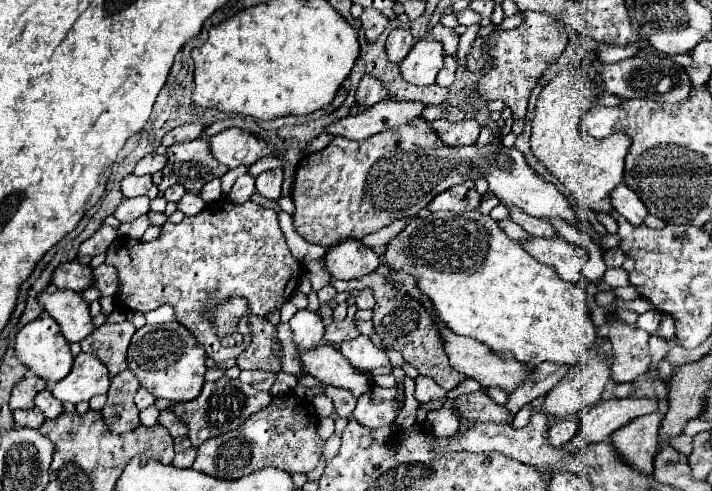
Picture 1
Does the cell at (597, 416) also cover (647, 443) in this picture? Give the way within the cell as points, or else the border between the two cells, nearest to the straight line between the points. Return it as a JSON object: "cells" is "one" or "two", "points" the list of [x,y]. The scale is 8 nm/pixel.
{"cells":"two","points":[[609,439],[614,434],[614,431],[625,427],[630,421],[661,411]]}

